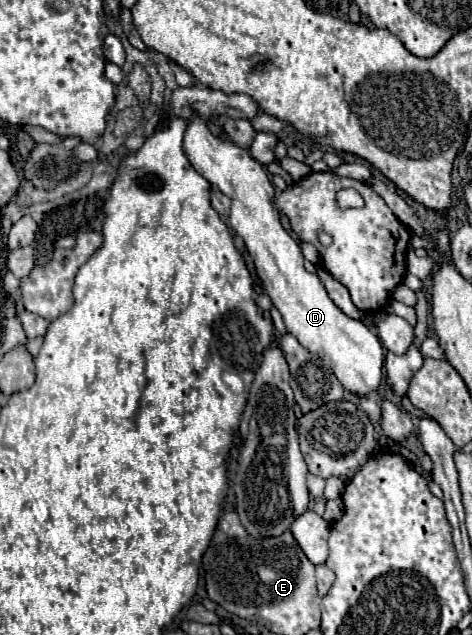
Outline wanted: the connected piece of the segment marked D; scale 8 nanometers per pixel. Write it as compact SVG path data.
M194 116L188 122L186 140L184 140L184 154L186 154L186 158L190 160L190 164L194 166L194 170L198 174L202 174L222 194L232 198L232 212L230 212L228 224L234 230L234 234L238 234L244 240L246 250L248 250L250 258L254 260L256 274L262 280L264 290L270 296L272 304L282 314L286 330L292 336L296 336L296 340L304 348L308 348L312 354L318 354L320 358L324 358L330 364L332 372L338 376L338 380L342 382L342 386L346 390L356 392L356 394L370 394L370 392L378 390L380 380L382 380L382 366L384 366L384 348L382 348L380 340L368 330L366 324L362 324L360 320L354 320L354 318L348 318L346 314L342 314L342 310L338 310L338 306L328 298L328 294L326 294L322 282L318 280L318 276L310 274L304 268L304 256L300 252L298 242L294 242L294 238L280 224L280 214L278 214L278 210L274 206L274 186L272 186L270 178L266 176L262 164L254 162L250 152L246 148L234 144L230 138L214 136L210 132L206 120L202 120L200 116Z

